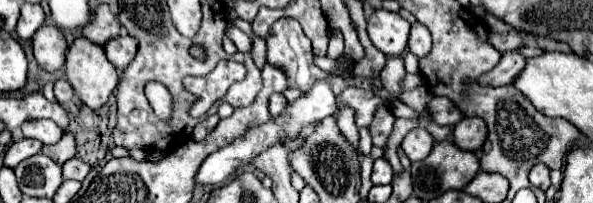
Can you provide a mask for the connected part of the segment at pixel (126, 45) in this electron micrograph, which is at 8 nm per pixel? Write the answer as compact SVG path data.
M118 36L118 38L112 38L112 42L106 42L104 50L108 54L108 60L118 70L124 70L134 60L138 42L134 42L134 38L130 38L130 36Z

